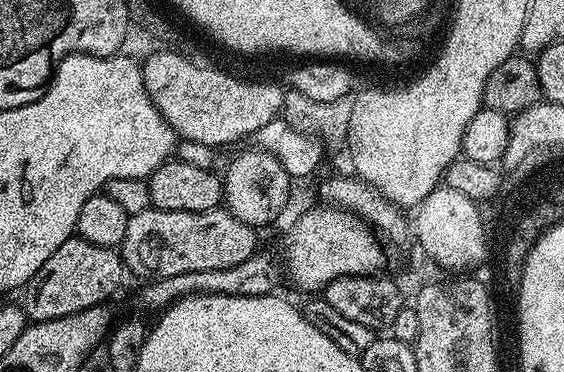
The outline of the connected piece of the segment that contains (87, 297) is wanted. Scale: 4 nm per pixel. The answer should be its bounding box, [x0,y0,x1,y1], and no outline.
[22,236,125,322]

